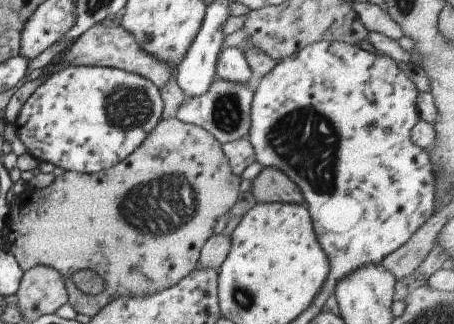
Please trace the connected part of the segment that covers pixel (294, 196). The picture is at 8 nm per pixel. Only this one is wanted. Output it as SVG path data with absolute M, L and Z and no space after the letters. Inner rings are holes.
M264 167L251 180L251 195L256 203L273 202L306 207L300 189L284 173L272 167Z

